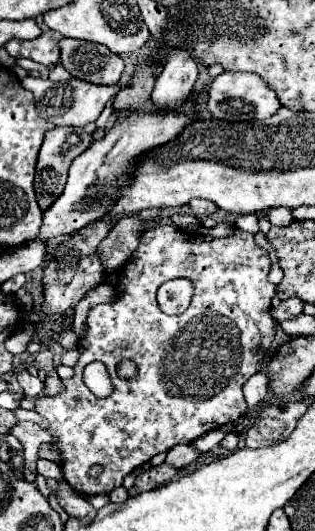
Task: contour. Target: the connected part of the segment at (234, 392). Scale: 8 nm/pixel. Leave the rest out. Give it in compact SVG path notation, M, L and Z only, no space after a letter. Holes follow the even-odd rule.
M158 225L142 233L138 249L120 269L118 299L112 305L96 305L88 313L88 333L80 339L80 359L74 367L76 375L64 379L64 391L54 397L38 397L34 411L48 423L48 433L54 437L48 445L60 455L64 479L82 495L110 493L122 485L122 479L154 455L172 449L178 443L192 443L196 437L236 421L246 413L242 385L260 371L260 349L266 353L274 339L274 319L266 313L272 305L276 285L268 281L270 257L266 249L254 243L254 235L234 229L230 237L205 241L201 235L188 235L172 225ZM174 277L188 277L194 283L194 295L184 315L170 317L156 303L158 287ZM122 359L132 359L138 365L138 375L120 379L116 365ZM102 361L110 373L114 391L110 397L96 397L82 381L82 371L88 363ZM100 463L104 471L98 479L88 477L88 469Z

